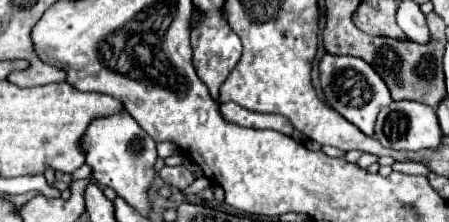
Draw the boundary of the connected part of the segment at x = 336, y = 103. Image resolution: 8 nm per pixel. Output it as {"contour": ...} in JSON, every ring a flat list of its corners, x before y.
{"contour":[[325,53,319,61,319,83,329,107,343,115,347,121,351,121,355,127,359,127,365,135,373,135,379,109,387,107,393,101,385,81,377,75,377,71,367,61,351,55]]}

